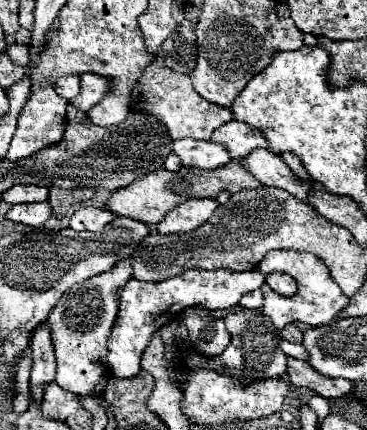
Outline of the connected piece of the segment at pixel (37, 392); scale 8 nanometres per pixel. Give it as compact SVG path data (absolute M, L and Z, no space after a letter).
M46 324L34 330L30 338L30 356L32 356L32 374L30 374L32 402L36 406L42 406L44 388L50 382L54 382L54 374L56 374L54 348L50 340L50 328Z

